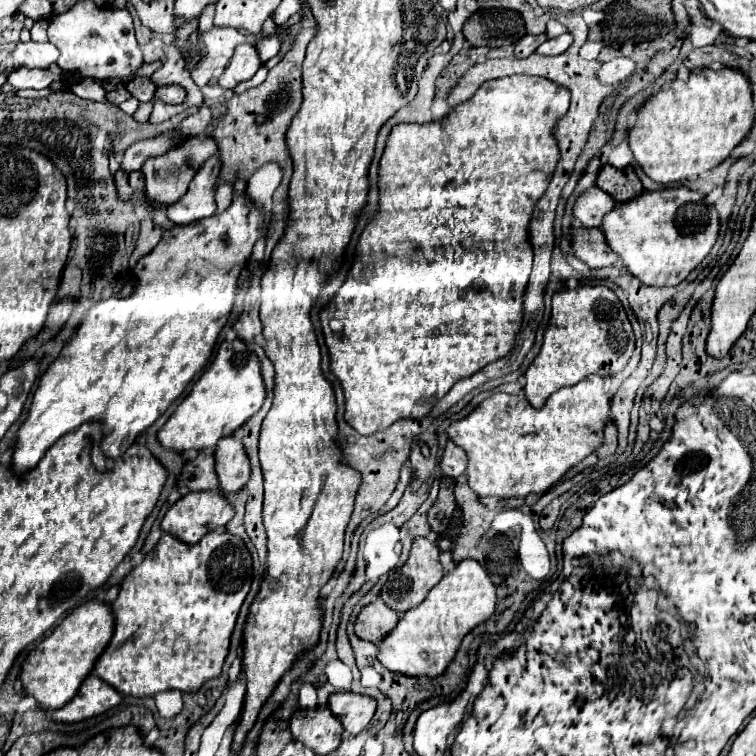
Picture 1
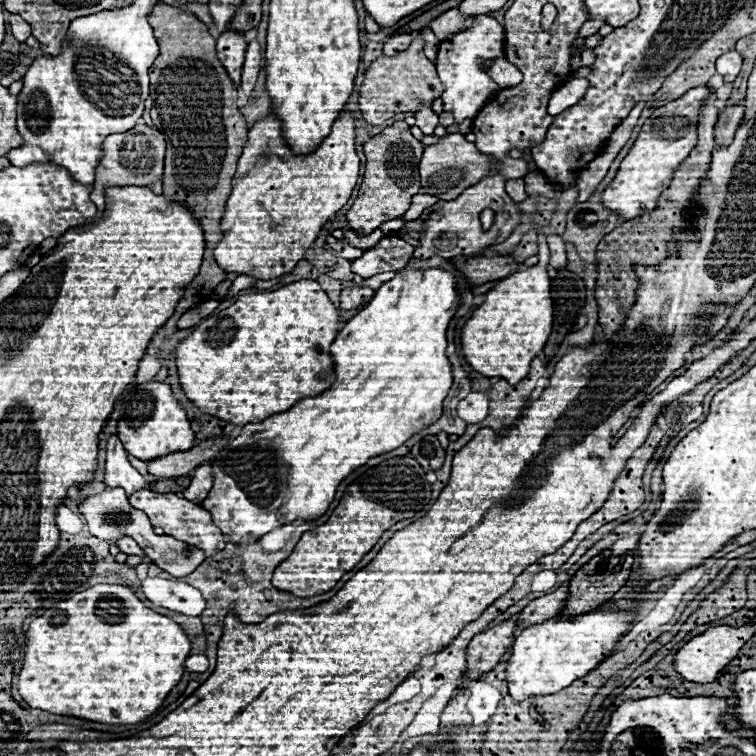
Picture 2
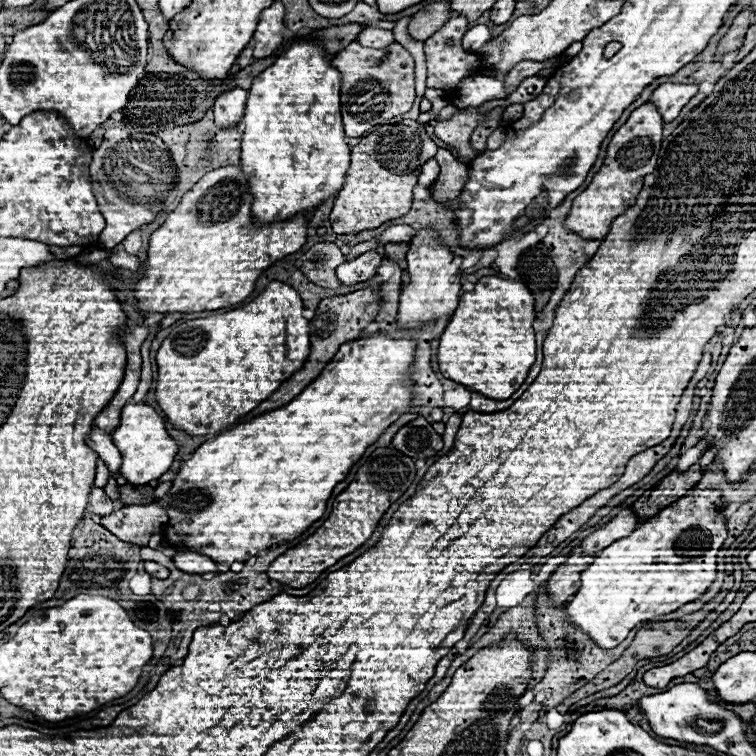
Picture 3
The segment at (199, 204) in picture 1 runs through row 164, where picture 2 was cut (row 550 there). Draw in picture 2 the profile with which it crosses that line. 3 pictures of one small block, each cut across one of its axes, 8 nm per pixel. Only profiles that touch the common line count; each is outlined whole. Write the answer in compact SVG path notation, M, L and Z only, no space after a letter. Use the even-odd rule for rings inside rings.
M144 488L136 490L134 494L130 494L128 500L130 500L130 504L134 508L142 510L150 518L152 526L164 528L164 532L168 536L174 536L176 540L184 540L186 544L192 544L192 546L200 548L206 556L212 556L212 554L220 552L224 548L224 544L226 544L220 528L214 526L210 512L200 508L200 504L194 504L194 502L190 502L186 498L180 498L176 494L158 494L158 492L144 490Z

